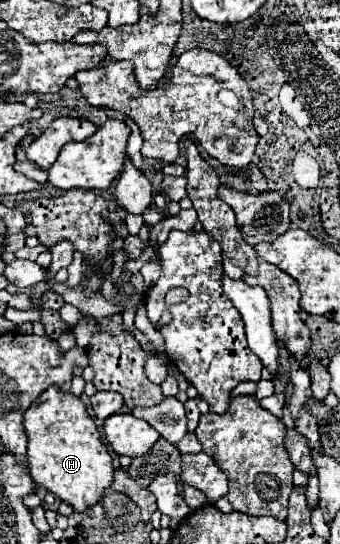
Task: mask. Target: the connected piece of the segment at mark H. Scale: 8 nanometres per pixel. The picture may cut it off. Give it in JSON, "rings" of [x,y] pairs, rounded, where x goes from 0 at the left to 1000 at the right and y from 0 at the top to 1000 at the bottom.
{"rings":[[[144,710],[74,754],[68,783],[79,798],[79,849],[103,886],[209,926],[221,941],[285,926],[332,886],[332,849],[238,732],[185,721],[174,710]]]}

